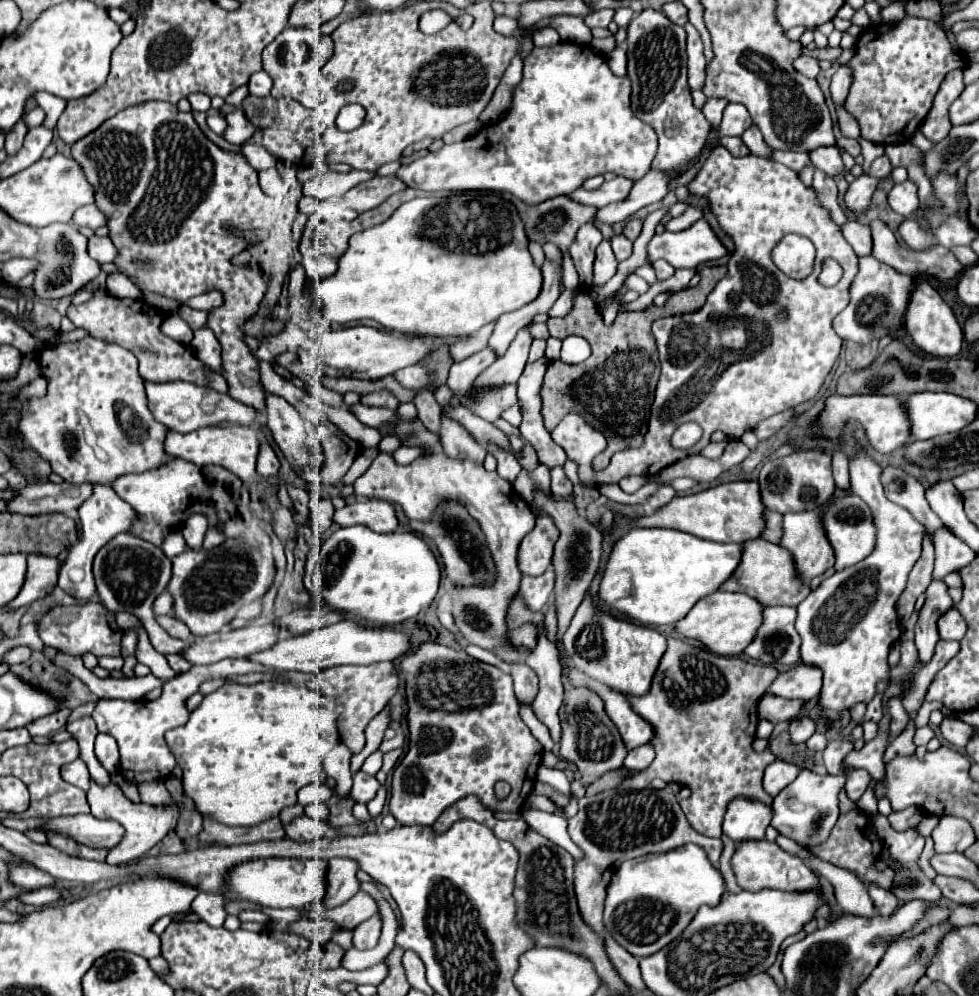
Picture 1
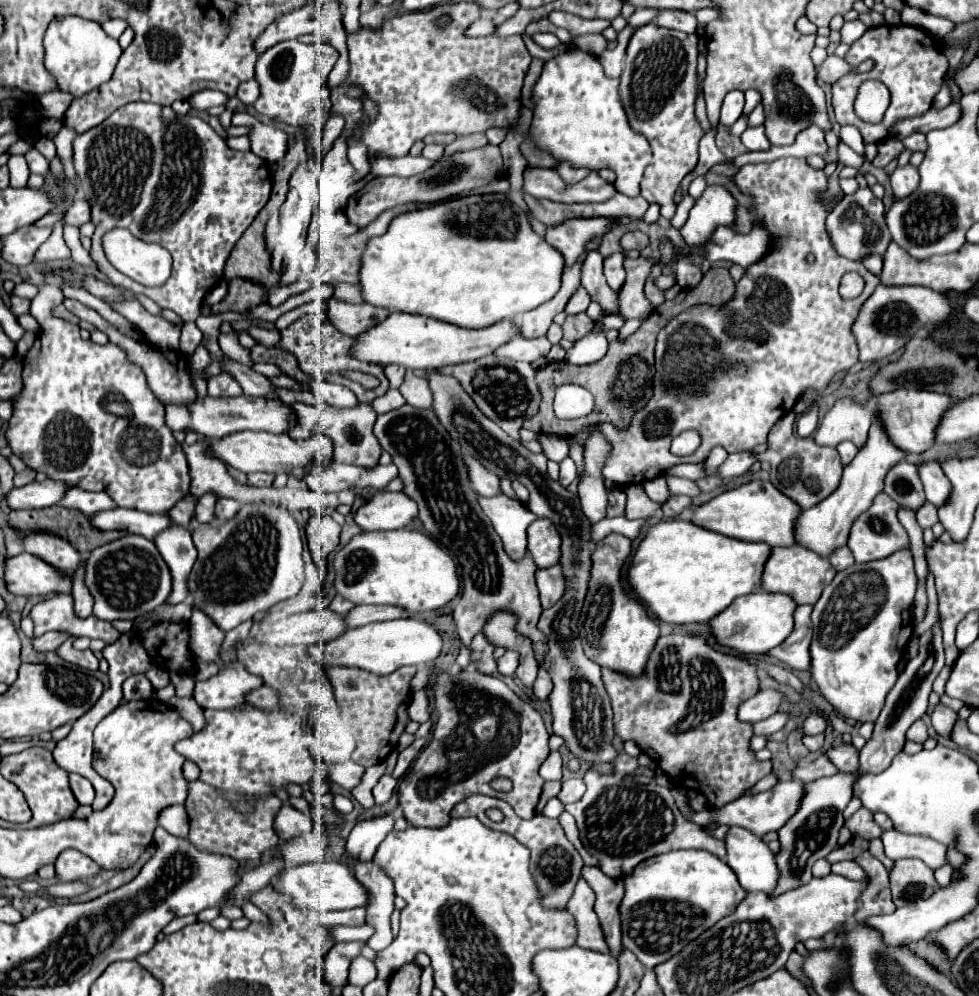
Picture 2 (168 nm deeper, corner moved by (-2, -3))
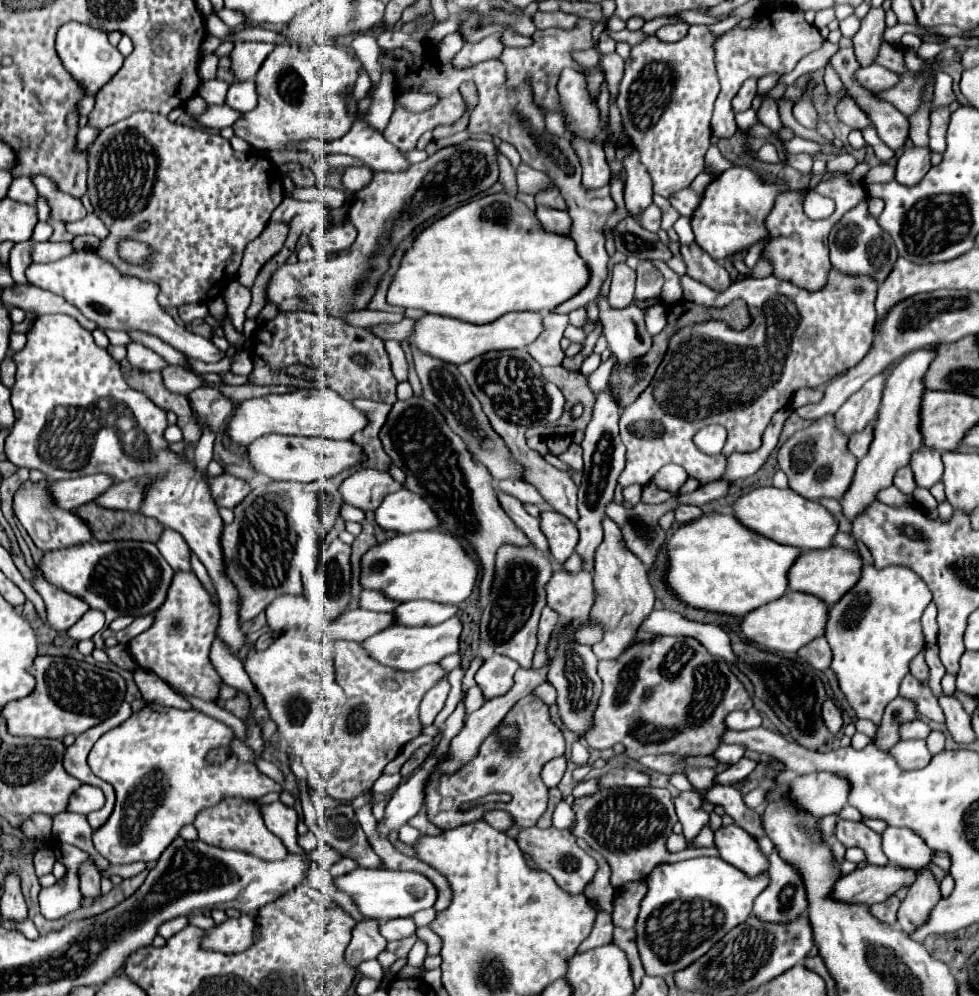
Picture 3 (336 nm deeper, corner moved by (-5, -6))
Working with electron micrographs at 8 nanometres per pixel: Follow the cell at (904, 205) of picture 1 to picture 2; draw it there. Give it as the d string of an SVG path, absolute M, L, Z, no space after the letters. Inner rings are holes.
M912 165L906 167L898 167L892 175L890 175L890 185L892 185L892 193L896 199L904 199L910 193L914 193L920 185L920 175L918 169Z

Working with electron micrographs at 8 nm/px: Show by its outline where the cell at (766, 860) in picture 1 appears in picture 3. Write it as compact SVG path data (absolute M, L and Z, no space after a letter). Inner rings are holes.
M737 824L721 826L719 830L715 830L715 848L725 862L743 870L747 876L757 876L769 866L767 858L757 846L757 840Z

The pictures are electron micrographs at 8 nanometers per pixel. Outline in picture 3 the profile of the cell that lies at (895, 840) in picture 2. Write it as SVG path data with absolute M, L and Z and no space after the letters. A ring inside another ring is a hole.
M885 828L881 834L881 846L889 862L903 864L905 868L927 866L933 854L933 850L927 848L927 844L923 844L923 840L919 840L909 828Z

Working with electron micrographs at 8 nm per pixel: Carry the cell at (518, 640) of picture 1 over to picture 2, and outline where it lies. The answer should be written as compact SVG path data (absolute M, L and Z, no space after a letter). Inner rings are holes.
M508 649L508 651L496 661L496 663L498 663L498 671L500 671L502 675L512 677L514 671L516 671L516 667L518 667L518 661L520 661L520 653L514 651L514 649Z

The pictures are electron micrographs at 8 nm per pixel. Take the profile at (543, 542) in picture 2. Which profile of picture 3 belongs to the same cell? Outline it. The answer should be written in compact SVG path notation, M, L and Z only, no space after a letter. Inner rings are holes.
M545 510L541 512L541 530L549 540L551 558L563 564L577 546L577 540L579 540L577 526L567 516L555 510Z

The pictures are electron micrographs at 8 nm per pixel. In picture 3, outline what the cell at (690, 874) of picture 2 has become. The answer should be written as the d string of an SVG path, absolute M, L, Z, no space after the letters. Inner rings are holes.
M693 858L683 860L675 864L661 864L651 872L651 876L645 880L649 886L647 896L643 898L641 912L637 916L637 944L639 954L645 966L645 972L649 976L667 976L673 972L679 972L699 960L699 956L707 954L713 944L717 944L731 928L745 922L751 914L753 900L769 886L769 874L763 872L755 878L743 876L743 872L731 864L727 864L721 858Z

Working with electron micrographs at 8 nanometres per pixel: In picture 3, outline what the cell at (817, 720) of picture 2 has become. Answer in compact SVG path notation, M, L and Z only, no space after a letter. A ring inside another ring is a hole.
M825 700L825 704L823 704L823 720L825 720L827 728L829 728L833 734L837 734L837 732L841 730L841 726L843 726L843 716L841 716L841 710L835 706L833 700Z

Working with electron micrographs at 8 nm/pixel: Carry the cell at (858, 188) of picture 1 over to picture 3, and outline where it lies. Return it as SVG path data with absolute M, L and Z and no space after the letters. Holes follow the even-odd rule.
M867 202L859 204L859 208L853 208L853 212L847 212L835 224L829 236L829 248L831 248L831 264L835 266L835 270L839 270L845 276L869 276L879 284L891 274L893 264L897 260L893 240L879 228L877 220L869 214Z

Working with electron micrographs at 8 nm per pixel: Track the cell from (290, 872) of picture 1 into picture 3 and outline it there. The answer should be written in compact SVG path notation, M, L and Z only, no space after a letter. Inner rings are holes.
M353 870L335 880L337 888L347 892L359 910L375 920L393 920L393 918L411 918L423 908L433 908L437 900L437 888L419 872L401 872L401 870Z

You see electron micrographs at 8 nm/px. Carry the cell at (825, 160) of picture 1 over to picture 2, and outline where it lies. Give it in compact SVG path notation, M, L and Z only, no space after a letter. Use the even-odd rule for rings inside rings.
M814 125L804 129L804 133L798 133L794 145L790 147L770 147L770 153L744 153L734 159L734 163L740 167L746 163L762 163L762 161L776 161L780 157L810 157L810 155L826 155L828 145L824 141L824 131L816 129Z

